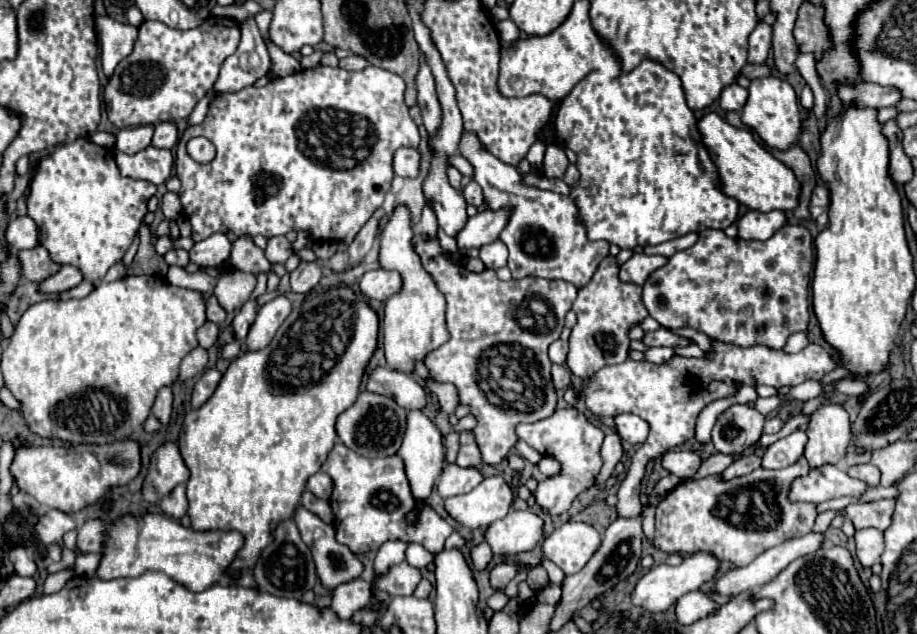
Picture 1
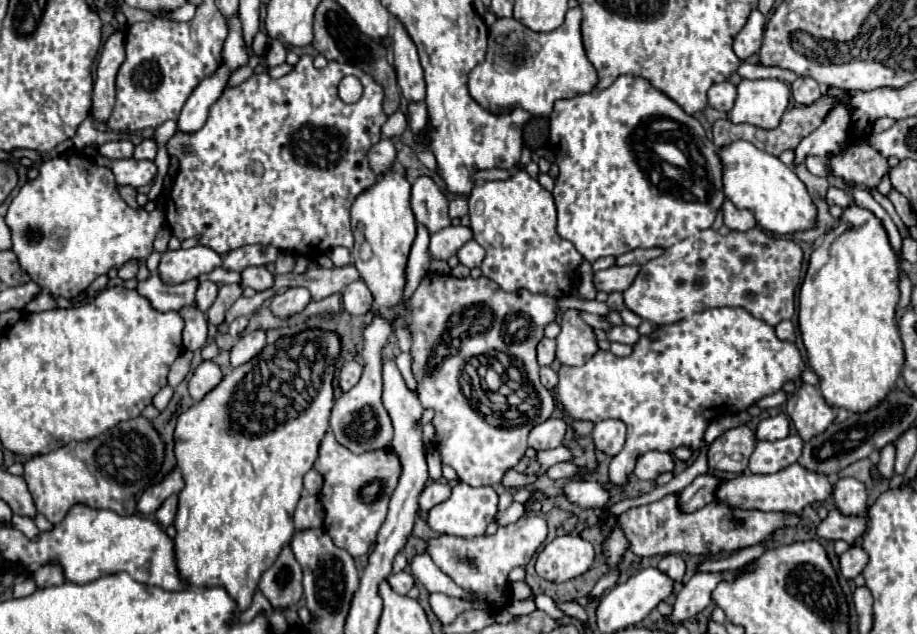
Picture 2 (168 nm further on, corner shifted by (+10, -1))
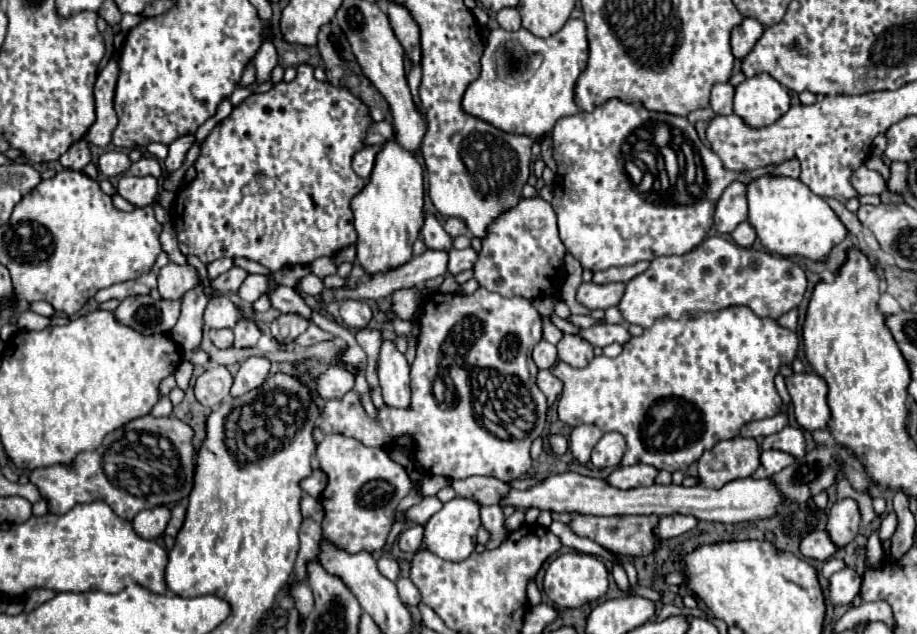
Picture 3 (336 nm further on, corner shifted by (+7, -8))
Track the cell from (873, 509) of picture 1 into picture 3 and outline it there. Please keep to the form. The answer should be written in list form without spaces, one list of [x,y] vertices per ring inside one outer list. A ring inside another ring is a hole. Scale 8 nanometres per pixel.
[[[815,530],[801,540],[801,554],[805,558],[827,560],[827,558],[835,556],[837,552],[839,552],[839,548],[835,548],[835,544],[831,544],[831,538],[827,536],[825,530]]]

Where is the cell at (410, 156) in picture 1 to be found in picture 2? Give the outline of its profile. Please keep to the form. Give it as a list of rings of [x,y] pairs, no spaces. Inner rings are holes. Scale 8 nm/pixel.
[[[380,139],[378,143],[374,143],[368,153],[366,153],[368,165],[374,171],[376,177],[380,177],[380,169],[384,169],[384,165],[392,165],[392,161],[396,161],[396,149],[392,139]]]

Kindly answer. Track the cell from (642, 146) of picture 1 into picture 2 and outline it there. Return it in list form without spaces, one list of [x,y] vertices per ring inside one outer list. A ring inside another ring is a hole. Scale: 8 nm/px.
[[[624,75],[624,77],[618,77],[608,89],[602,89],[598,93],[586,93],[586,95],[578,95],[578,97],[572,97],[572,99],[556,101],[554,111],[550,115],[550,143],[552,143],[552,149],[556,151],[554,157],[556,157],[556,165],[560,169],[560,175],[556,177],[556,187],[552,191],[554,201],[556,201],[556,209],[558,209],[558,227],[556,227],[556,231],[558,231],[558,235],[562,239],[572,241],[576,245],[576,249],[580,251],[580,255],[586,261],[590,261],[590,263],[594,263],[600,257],[610,257],[610,255],[618,257],[618,255],[634,251],[634,249],[646,249],[646,247],[662,247],[662,249],[666,249],[666,247],[672,247],[674,243],[694,235],[696,231],[708,229],[714,223],[716,213],[720,211],[720,205],[726,199],[724,191],[722,191],[722,161],[720,161],[718,149],[712,145],[712,141],[708,141],[708,137],[706,137],[702,125],[698,123],[698,119],[694,119],[692,115],[684,113],[680,109],[680,105],[676,105],[672,99],[664,97],[664,93],[660,93],[656,87],[648,85],[648,81],[644,81],[642,77]],[[652,143],[674,143],[674,145],[678,145],[678,149],[688,159],[688,171],[690,171],[692,177],[688,181],[678,179],[678,187],[676,189],[666,189],[668,179],[662,173],[662,161],[654,153]]]

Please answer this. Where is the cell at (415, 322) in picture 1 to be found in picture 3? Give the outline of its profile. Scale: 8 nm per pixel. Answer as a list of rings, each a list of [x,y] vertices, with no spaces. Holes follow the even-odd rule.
[[[395,140],[387,142],[383,150],[377,154],[373,174],[365,188],[351,200],[351,210],[355,216],[355,230],[357,230],[357,262],[367,274],[379,274],[379,272],[389,272],[393,268],[399,268],[407,264],[411,256],[411,246],[419,236],[419,230],[423,226],[423,168],[411,156],[407,150],[403,150]]]

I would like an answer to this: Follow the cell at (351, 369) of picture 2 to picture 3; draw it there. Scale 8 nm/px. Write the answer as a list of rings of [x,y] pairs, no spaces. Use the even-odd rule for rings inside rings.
[[[331,366],[323,376],[317,378],[319,394],[327,400],[339,400],[355,386],[355,376],[343,366]]]

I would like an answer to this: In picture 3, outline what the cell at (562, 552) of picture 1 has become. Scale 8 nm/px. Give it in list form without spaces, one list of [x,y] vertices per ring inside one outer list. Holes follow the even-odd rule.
[[[567,552],[557,556],[545,570],[545,592],[559,608],[577,608],[601,598],[607,590],[607,568],[591,554]]]

